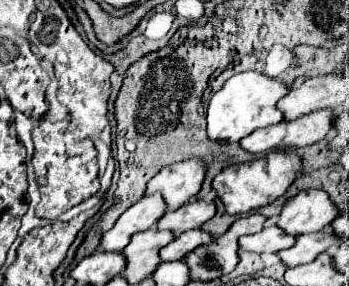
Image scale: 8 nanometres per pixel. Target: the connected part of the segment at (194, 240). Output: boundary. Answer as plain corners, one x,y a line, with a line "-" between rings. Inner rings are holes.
201,228
197,230
187,230
183,234
179,234
173,244
165,246
165,250
161,250
161,260
163,262
171,262
171,260
181,260
185,258
189,252
193,252
197,246
209,244
213,240
213,236

